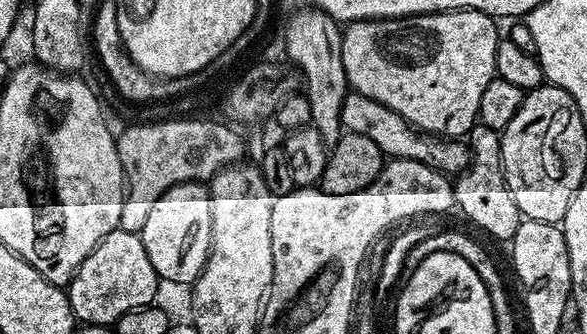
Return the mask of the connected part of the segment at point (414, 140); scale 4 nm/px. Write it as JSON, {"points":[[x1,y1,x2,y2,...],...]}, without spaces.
{"points":[[357,92,346,95,342,105,342,124,351,134,368,136,368,140,372,140,372,144,376,144,376,148,380,148,387,159,415,158,418,162,441,170,447,176,457,176,470,165,470,152,465,141,447,140,421,133,384,104]]}

